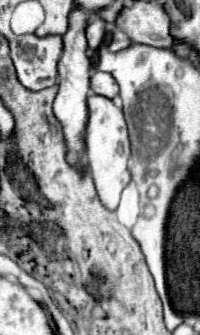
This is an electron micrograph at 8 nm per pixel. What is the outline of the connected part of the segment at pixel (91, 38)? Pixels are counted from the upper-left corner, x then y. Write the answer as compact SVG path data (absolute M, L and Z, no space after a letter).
M91 20L85 28L85 38L87 38L87 44L91 50L97 50L101 40L103 40L103 34L105 34L105 22L103 20Z

